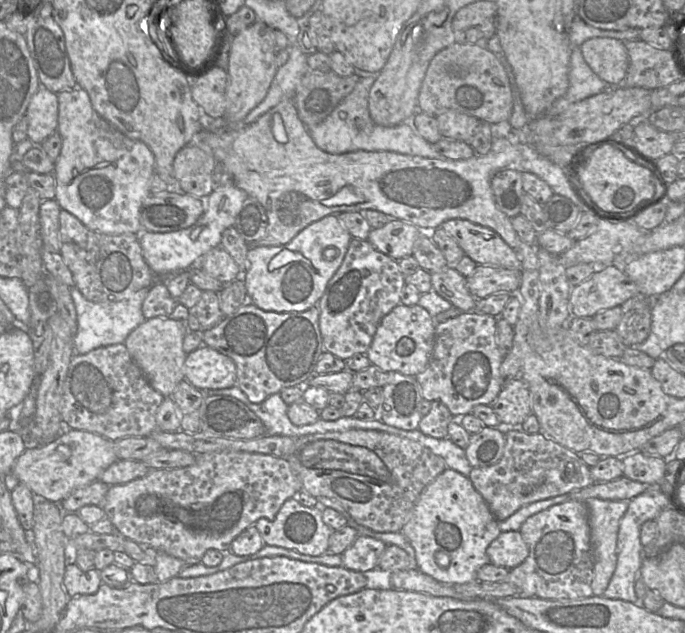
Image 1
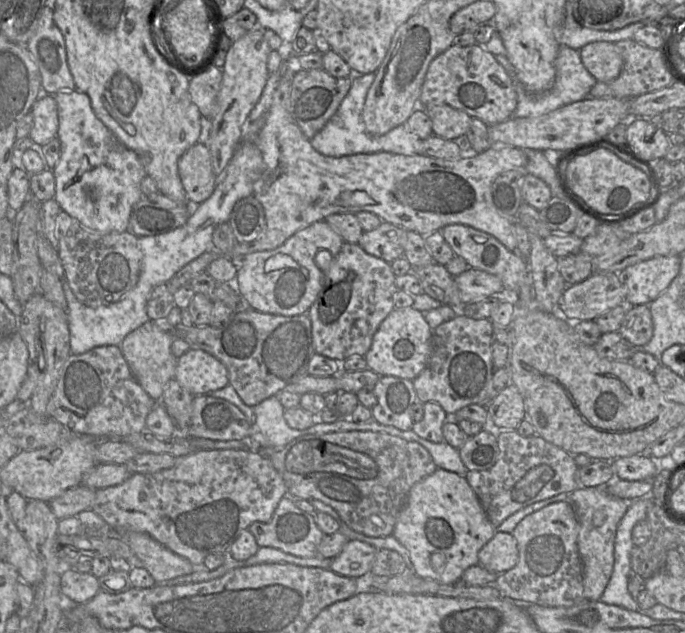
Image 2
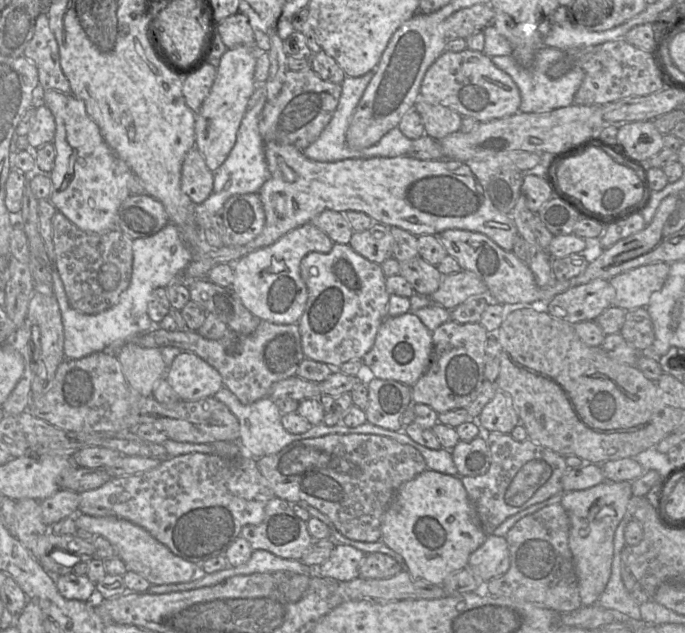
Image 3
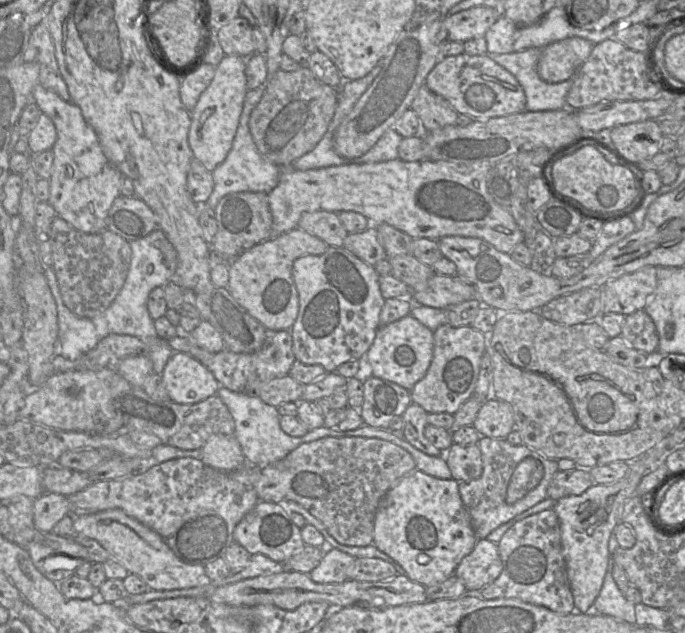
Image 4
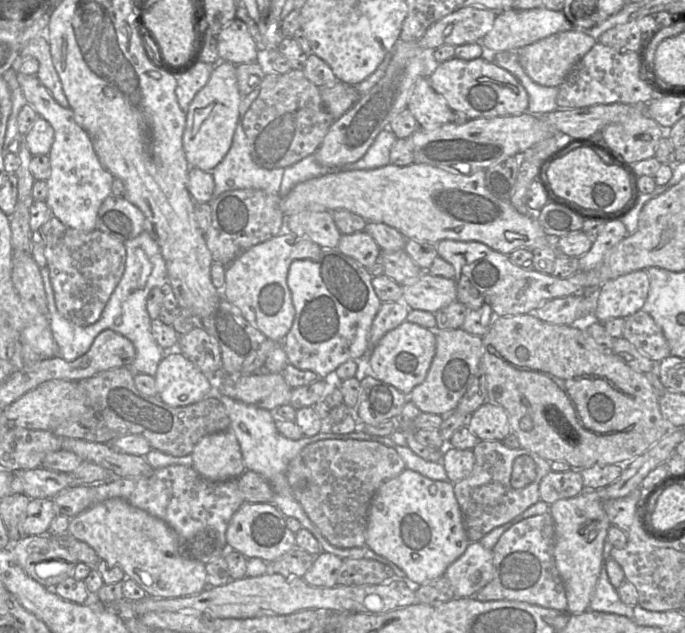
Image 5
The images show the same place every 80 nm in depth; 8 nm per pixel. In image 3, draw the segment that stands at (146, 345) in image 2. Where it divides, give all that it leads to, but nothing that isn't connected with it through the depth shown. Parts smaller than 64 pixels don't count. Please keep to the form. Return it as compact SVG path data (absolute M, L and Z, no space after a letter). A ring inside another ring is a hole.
M127 341L117 354L128 384L142 396L152 396L153 387L168 370L160 348L144 348Z

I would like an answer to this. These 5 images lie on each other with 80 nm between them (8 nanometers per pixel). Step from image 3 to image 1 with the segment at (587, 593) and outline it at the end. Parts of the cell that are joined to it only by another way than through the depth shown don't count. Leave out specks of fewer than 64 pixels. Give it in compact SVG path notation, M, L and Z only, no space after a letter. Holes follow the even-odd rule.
M590 498L585 501L589 510L594 575L591 588L594 596L603 596L617 564L617 540L620 520L628 509L629 500L611 501Z

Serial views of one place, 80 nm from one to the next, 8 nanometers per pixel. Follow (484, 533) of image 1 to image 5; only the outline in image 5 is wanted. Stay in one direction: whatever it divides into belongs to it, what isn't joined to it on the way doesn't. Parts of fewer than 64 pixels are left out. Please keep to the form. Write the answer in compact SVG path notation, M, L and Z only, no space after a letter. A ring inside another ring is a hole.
M405 469L384 482L371 502L366 546L400 567L415 585L444 575L446 569L465 552L469 543L454 484L449 480L435 481Z

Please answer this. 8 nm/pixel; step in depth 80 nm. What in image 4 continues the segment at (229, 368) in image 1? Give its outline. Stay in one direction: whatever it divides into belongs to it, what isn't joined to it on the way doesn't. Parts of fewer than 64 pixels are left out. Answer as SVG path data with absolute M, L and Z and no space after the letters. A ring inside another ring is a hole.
M174 352L161 373L169 398L180 404L194 404L215 395L220 384L200 361L184 352Z

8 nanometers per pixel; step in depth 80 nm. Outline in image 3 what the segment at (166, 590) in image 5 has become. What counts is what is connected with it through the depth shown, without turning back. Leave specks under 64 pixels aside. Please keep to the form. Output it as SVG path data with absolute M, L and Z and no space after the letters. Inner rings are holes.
M77 514L69 517L75 518L78 529L105 537L114 547L117 557L124 562L127 571L136 572L152 585L175 584L193 580L196 565L173 554L167 546L156 540L144 528L114 516L96 517Z

